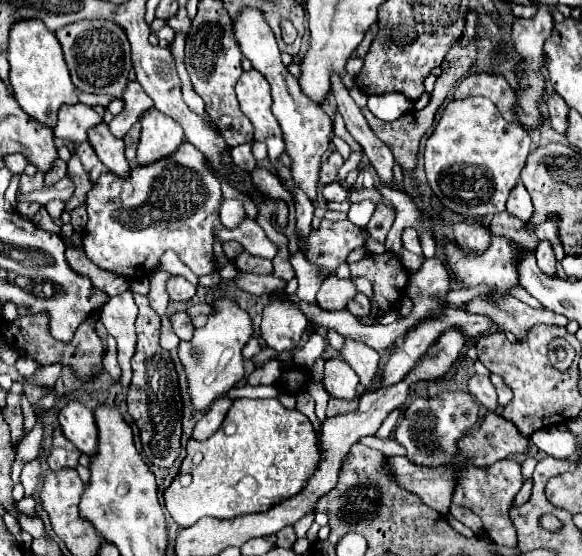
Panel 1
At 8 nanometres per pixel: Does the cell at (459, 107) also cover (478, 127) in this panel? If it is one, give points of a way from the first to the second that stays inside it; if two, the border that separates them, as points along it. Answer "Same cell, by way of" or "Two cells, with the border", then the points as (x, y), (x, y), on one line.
Same cell, by way of (465, 123)

